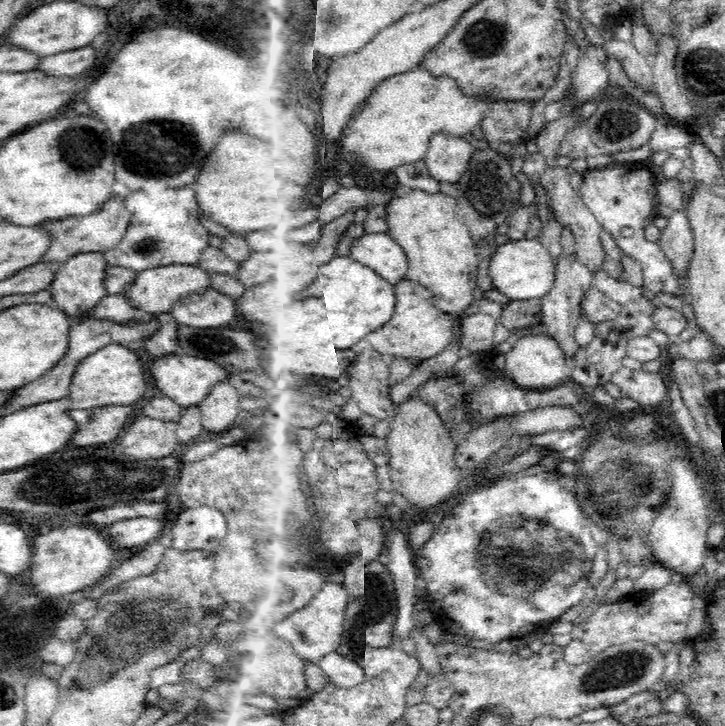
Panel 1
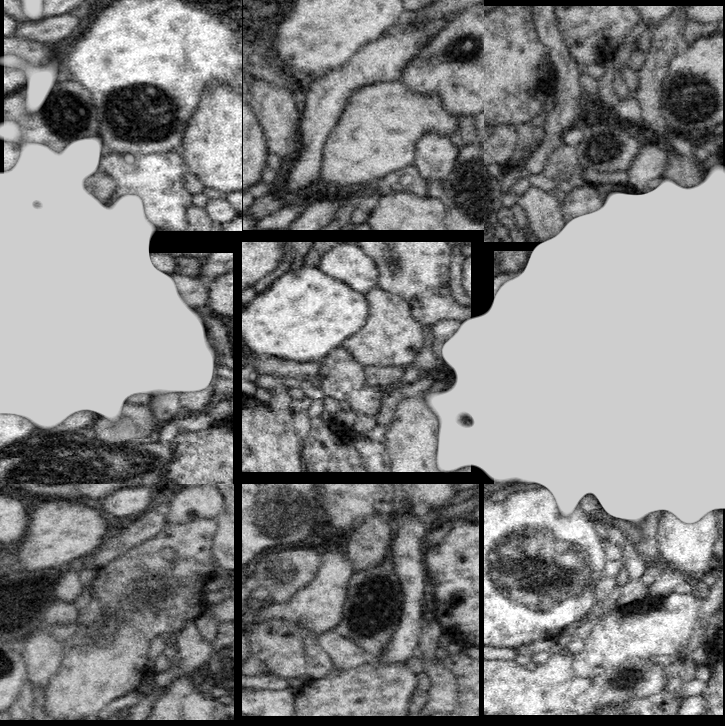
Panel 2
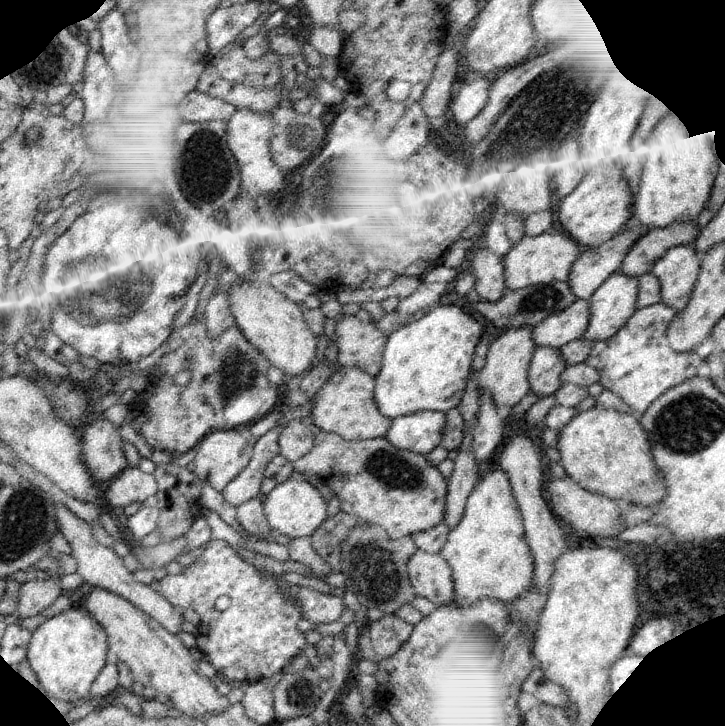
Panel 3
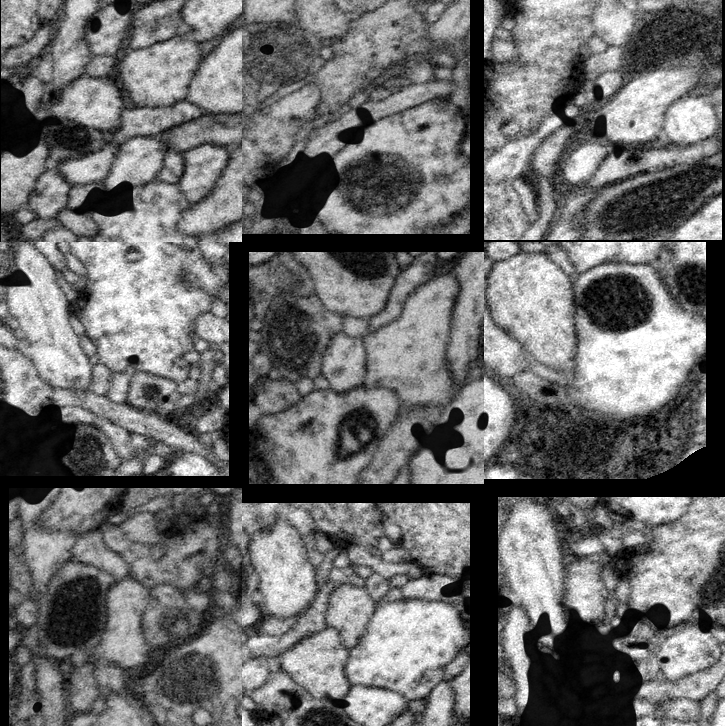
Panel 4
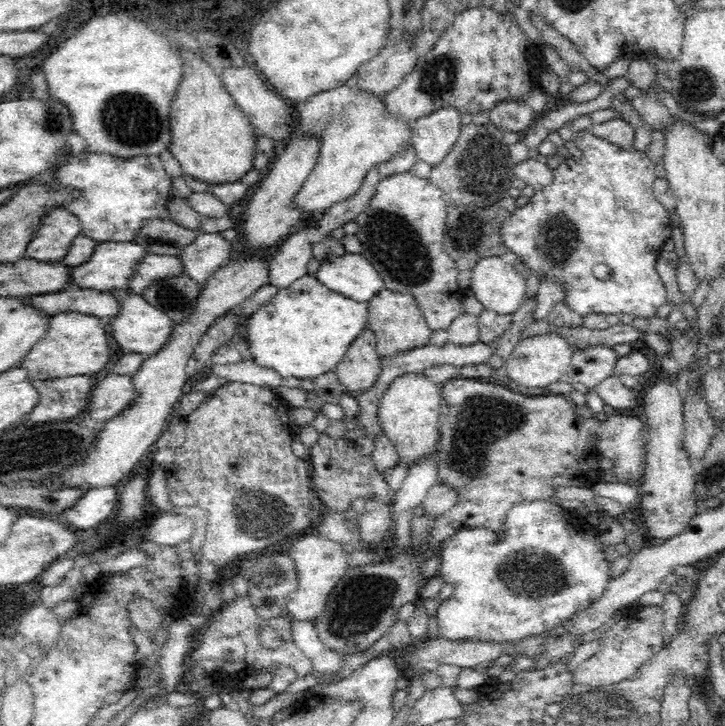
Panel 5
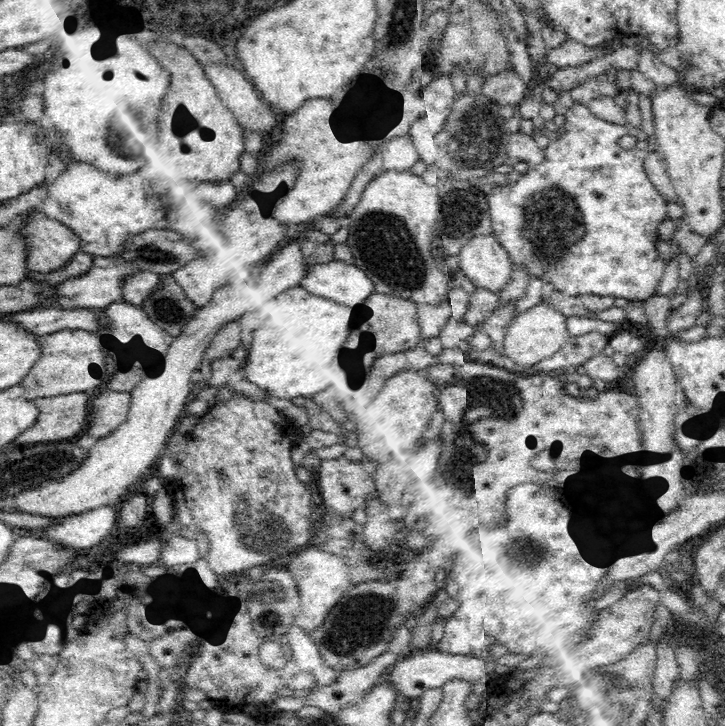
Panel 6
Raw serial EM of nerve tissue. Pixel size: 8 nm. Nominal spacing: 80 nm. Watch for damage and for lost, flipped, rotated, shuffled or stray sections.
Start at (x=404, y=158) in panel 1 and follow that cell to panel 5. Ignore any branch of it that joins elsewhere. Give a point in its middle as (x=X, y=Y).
(x=355, y=132)

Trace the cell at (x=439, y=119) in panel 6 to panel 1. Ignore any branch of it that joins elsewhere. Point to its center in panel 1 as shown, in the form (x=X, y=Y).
(x=448, y=156)

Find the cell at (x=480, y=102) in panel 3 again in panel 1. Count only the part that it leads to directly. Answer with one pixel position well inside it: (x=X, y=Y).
(x=137, y=533)

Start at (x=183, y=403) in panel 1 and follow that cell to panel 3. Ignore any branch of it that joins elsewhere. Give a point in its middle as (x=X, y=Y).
(x=546, y=257)

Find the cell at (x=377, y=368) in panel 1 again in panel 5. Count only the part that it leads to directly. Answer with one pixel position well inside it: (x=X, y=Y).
(x=360, y=367)

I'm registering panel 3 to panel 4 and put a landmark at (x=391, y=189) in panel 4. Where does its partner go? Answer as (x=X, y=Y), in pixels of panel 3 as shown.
(x=120, y=289)

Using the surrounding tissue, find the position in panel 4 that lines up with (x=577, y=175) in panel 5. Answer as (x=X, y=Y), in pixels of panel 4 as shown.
(x=181, y=343)

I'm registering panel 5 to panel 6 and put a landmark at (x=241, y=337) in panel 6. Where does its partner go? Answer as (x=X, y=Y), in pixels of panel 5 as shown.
(x=236, y=318)

